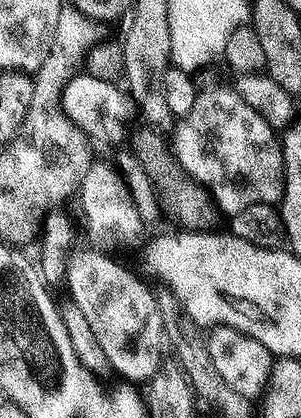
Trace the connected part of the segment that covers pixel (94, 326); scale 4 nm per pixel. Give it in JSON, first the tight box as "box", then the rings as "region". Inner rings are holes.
{"box":[64,250,162,384],"region":[[[73,250],[68,256],[68,266],[64,268],[64,279],[68,283],[68,291],[72,294],[72,303],[80,310],[84,323],[88,326],[91,338],[97,341],[108,358],[110,368],[117,371],[129,384],[147,384],[152,376],[159,370],[155,357],[156,345],[162,341],[162,330],[158,309],[156,308],[156,296],[153,288],[148,288],[142,280],[132,272],[127,271],[118,263],[114,263],[109,254],[96,251]]]}

